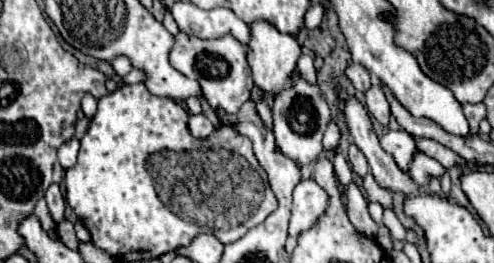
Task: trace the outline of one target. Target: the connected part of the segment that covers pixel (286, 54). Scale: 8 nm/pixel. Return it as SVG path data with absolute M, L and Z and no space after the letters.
M257 20L249 24L251 30L251 40L247 44L247 62L253 70L253 80L255 84L263 90L263 94L277 94L283 88L291 86L291 72L297 64L297 58L301 56L301 46L291 34L281 34L271 22Z

